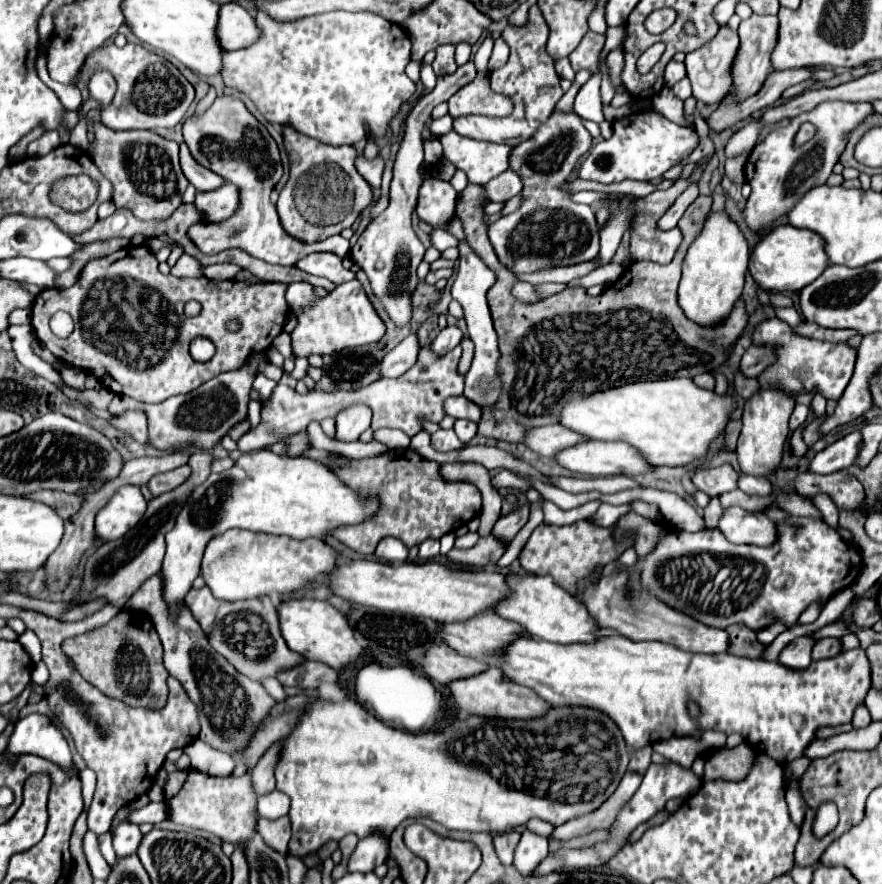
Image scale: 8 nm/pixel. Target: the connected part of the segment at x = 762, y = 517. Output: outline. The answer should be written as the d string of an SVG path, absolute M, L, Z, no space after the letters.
M730 506L722 512L716 526L732 544L756 544L770 546L776 540L774 522L762 512L748 512L738 506Z

